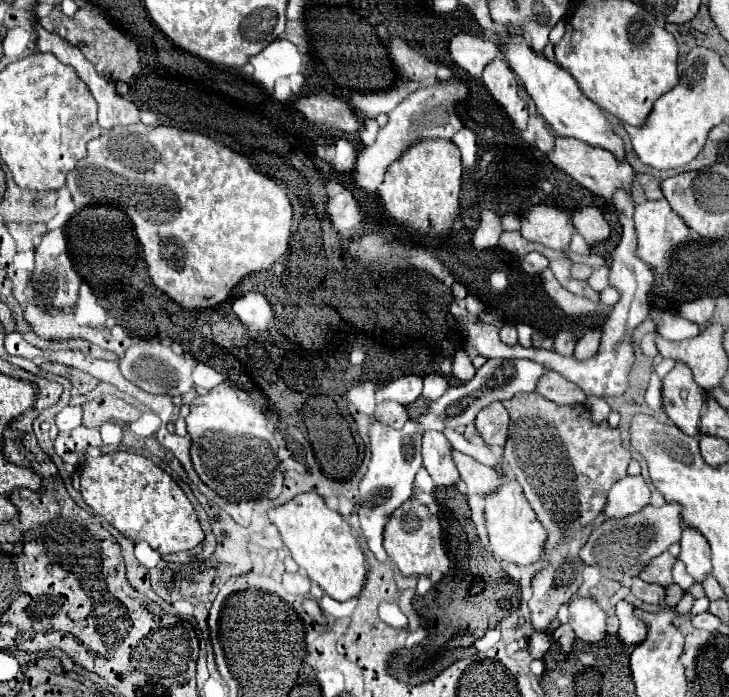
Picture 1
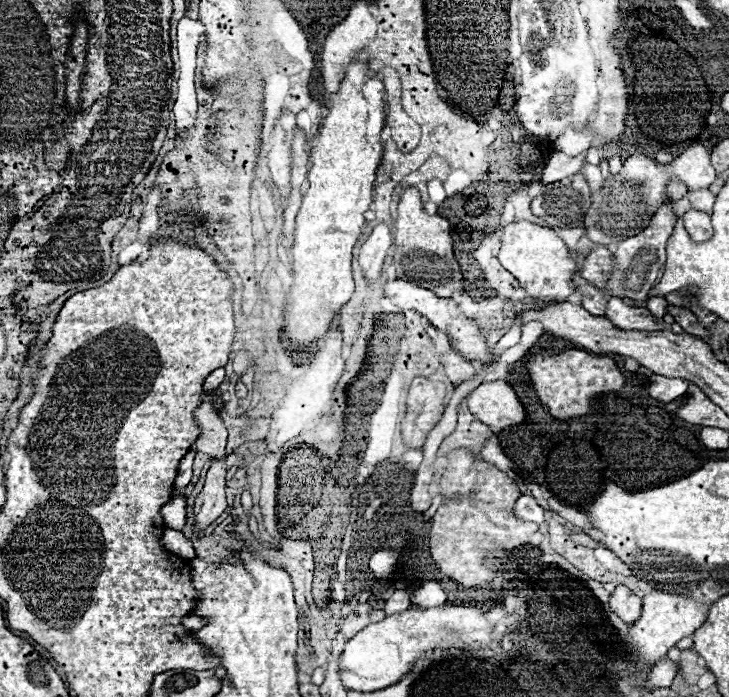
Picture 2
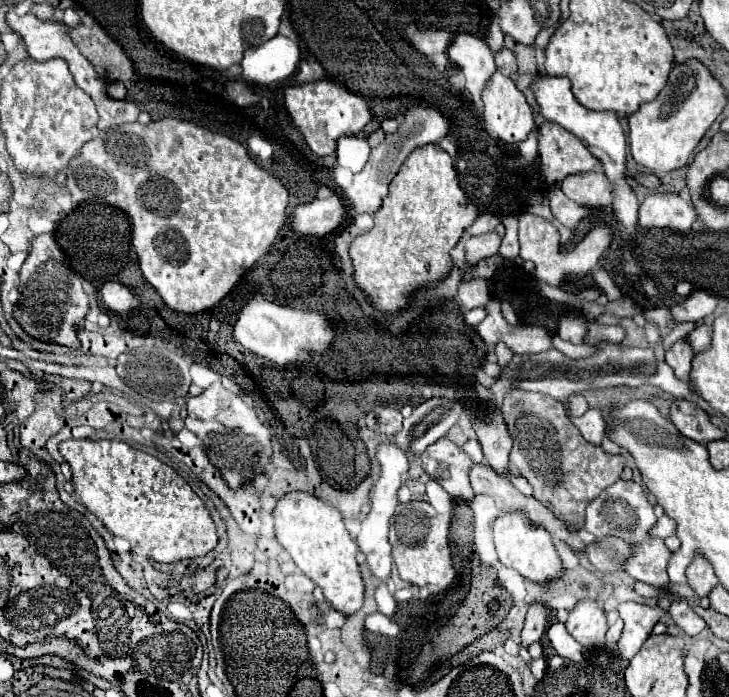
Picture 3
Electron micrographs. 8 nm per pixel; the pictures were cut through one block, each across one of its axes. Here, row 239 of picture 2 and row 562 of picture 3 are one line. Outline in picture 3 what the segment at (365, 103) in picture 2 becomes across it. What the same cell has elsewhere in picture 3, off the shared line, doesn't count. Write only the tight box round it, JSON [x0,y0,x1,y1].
[274,492,364,614]

